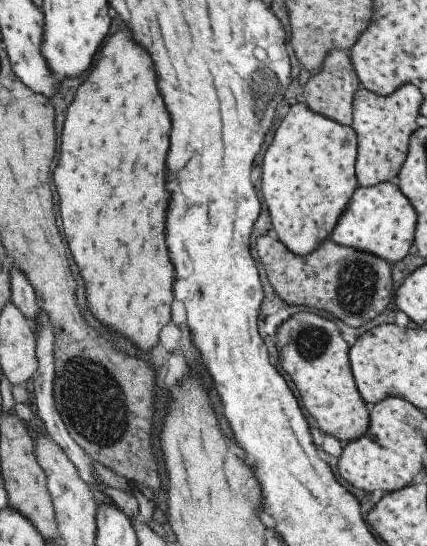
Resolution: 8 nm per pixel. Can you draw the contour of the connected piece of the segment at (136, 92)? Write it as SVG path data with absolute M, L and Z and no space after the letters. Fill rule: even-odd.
M129 27L113 33L101 53L99 53L99 61L95 65L95 71L89 73L89 77L85 79L85 83L79 87L69 111L67 111L67 119L65 119L65 127L63 127L63 137L61 137L61 153L59 153L59 163L57 169L53 173L55 177L55 187L57 187L57 195L59 195L59 205L61 205L61 215L63 215L63 233L67 239L67 247L73 255L73 261L79 267L79 273L85 281L85 293L87 293L87 303L91 313L105 323L107 327L123 333L125 337L129 337L135 345L139 345L143 351L151 349L153 345L157 345L159 333L161 329L171 321L169 315L169 305L173 301L173 279L175 279L175 269L171 265L169 259L169 251L165 245L165 223L167 223L167 207L169 207L169 189L167 189L167 167L165 167L165 159L167 159L167 151L169 151L169 131L171 131L171 117L169 111L165 107L165 101L159 93L157 87L157 75L155 75L155 67L153 67L153 59L151 55L133 41Z

